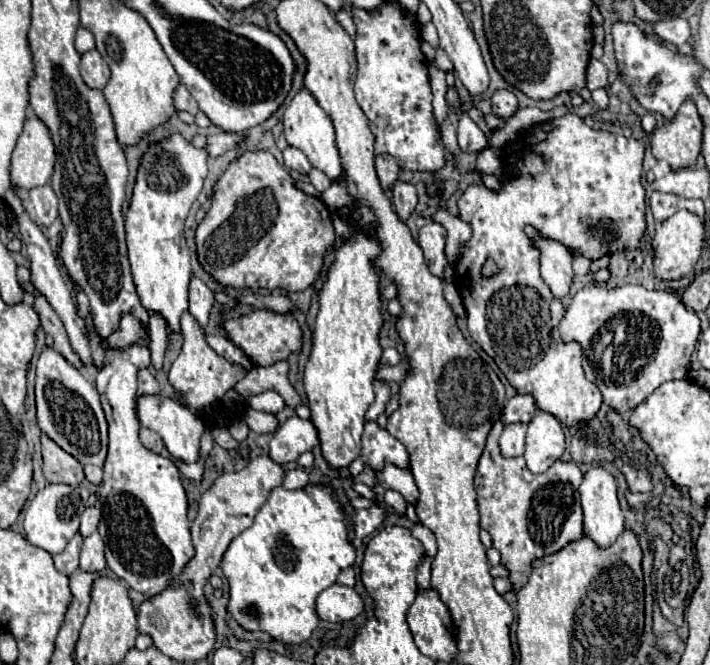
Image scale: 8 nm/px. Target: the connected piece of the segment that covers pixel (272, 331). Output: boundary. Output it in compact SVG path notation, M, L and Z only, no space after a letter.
M253 310L241 318L223 320L221 328L229 334L229 340L239 346L255 366L271 366L279 360L287 360L289 354L299 354L303 348L303 332L293 314L277 314L271 310Z

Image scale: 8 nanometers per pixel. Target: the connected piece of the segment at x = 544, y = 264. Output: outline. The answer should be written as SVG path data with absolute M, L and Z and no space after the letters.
M525 228L525 234L529 240L533 240L533 246L539 250L541 260L541 276L555 294L555 298L561 298L569 292L573 270L571 270L571 252L557 244L557 240L545 240L537 228Z

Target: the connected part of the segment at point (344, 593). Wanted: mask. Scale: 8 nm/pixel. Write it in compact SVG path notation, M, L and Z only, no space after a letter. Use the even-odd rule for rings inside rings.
M341 584L325 588L317 598L317 616L327 622L345 622L363 612L363 600L359 594Z

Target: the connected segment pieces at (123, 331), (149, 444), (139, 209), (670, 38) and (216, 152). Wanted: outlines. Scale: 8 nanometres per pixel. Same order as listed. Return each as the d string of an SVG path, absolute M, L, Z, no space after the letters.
M129 312L125 316L121 316L121 324L117 328L117 332L113 332L111 336L111 348L129 348L129 344L137 344L137 340L141 340L141 344L149 346L149 330L147 326L141 324L141 320L137 320L135 316L129 316Z
M141 428L139 430L139 438L141 438L141 444L145 448L149 448L151 452L157 452L159 454L163 450L163 440L161 440L161 436L157 432L147 430L147 428Z
M179 132L151 142L141 158L133 196L125 214L129 262L137 294L149 312L159 312L167 320L169 332L179 332L179 316L187 308L191 254L183 230L191 204L199 196L207 176L205 162L205 150L193 148Z
M673 18L673 20L661 20L655 24L655 34L663 42L683 46L691 38L691 26L687 20Z
M213 132L211 136L207 136L207 146L205 146L205 150L209 152L211 158L217 158L217 156L223 156L227 150L235 148L239 140L241 140L241 136L237 136L237 134Z

